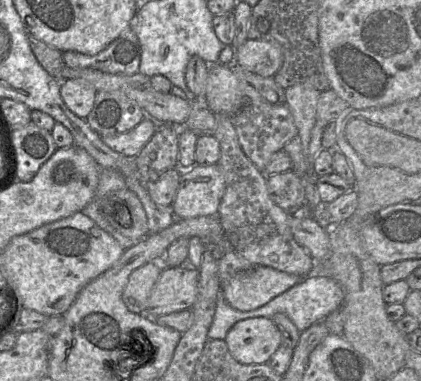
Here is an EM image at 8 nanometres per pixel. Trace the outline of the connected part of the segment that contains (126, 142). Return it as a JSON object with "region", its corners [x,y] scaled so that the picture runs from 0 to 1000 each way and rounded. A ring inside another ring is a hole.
{"region":[[[347,307],[309,344],[273,357],[238,357],[266,394],[302,409],[321,412],[371,346],[375,323]]]}

